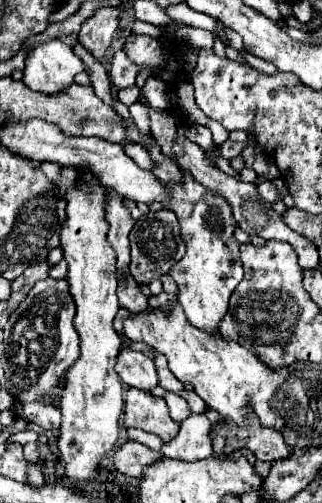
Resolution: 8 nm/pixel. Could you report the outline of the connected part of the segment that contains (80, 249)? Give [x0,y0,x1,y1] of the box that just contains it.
[59,174,123,482]

